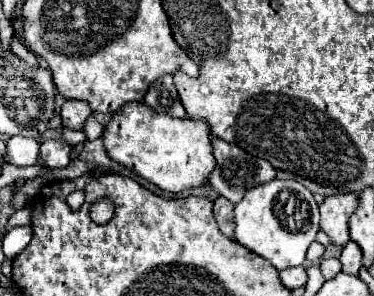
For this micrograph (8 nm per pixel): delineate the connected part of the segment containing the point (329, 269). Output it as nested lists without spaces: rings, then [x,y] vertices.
[[[322,258],[320,260],[320,270],[322,270],[324,278],[330,280],[330,278],[334,278],[342,270],[342,264],[340,264],[338,258]]]

